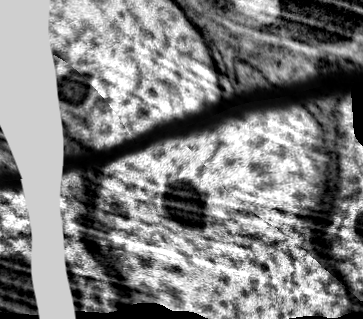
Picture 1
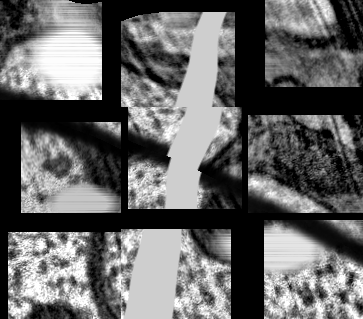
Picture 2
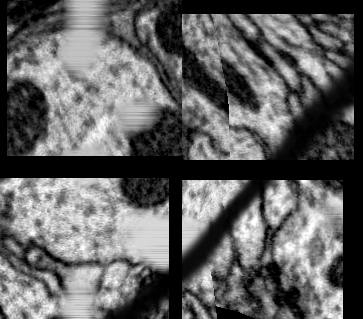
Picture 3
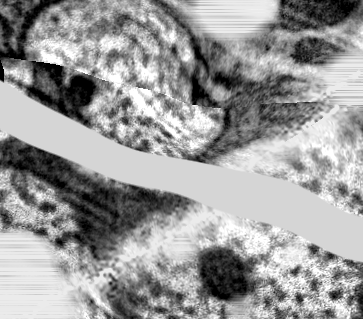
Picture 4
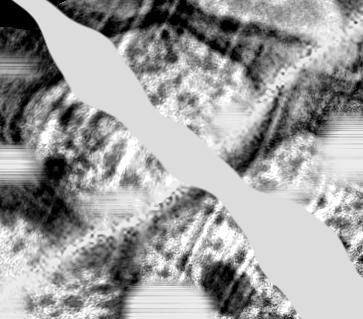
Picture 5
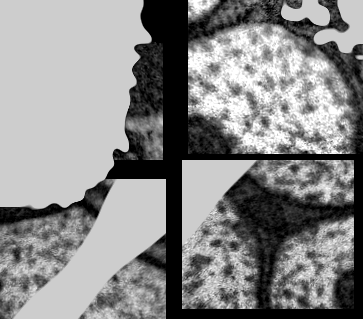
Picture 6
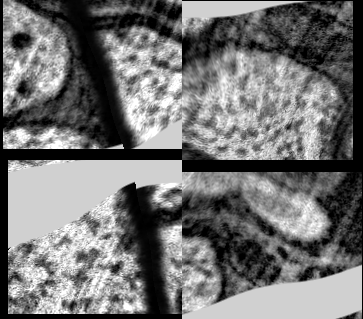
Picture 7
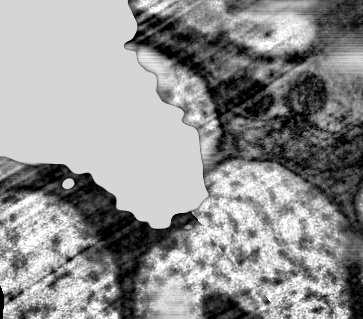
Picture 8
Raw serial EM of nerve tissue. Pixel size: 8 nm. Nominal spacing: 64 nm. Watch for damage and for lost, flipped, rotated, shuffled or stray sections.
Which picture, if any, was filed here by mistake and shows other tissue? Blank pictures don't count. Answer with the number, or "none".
3

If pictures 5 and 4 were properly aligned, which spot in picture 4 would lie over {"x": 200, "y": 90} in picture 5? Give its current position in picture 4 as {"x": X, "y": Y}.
{"x": 152, "y": 59}

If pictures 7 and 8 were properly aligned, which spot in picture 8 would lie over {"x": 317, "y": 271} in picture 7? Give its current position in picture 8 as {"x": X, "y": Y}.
{"x": 307, "y": 79}

